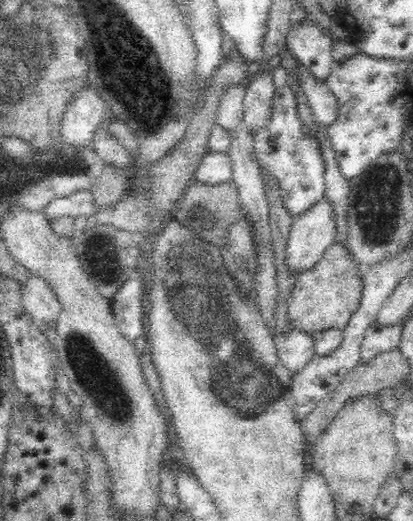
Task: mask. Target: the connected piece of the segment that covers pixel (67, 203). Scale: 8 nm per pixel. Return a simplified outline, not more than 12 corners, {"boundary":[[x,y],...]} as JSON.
{"boundary":[[90,191],[53,198],[43,210],[52,223],[64,214],[91,216]]}

